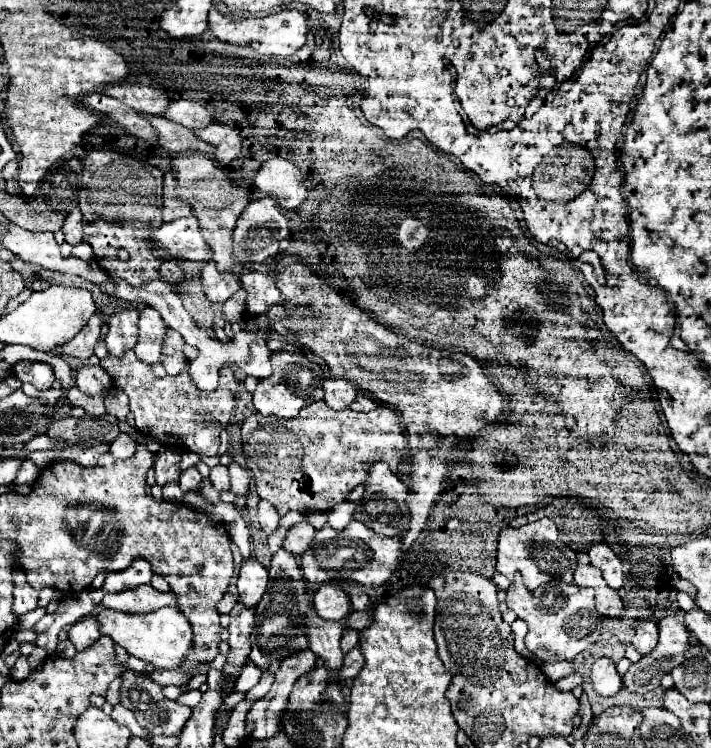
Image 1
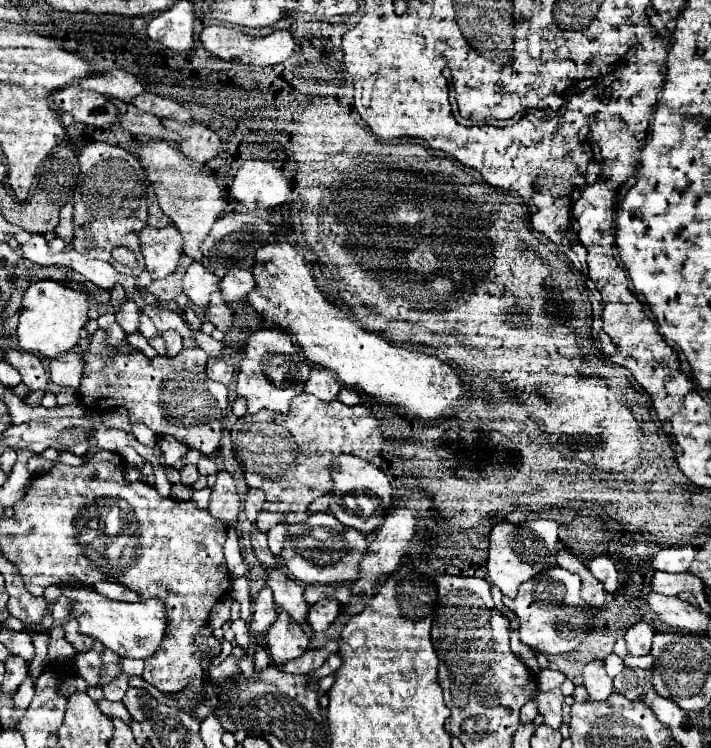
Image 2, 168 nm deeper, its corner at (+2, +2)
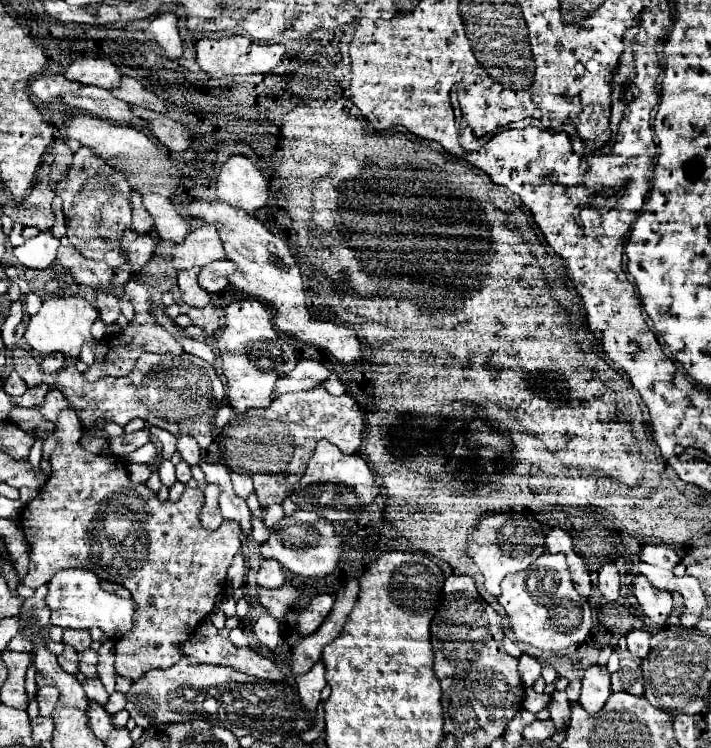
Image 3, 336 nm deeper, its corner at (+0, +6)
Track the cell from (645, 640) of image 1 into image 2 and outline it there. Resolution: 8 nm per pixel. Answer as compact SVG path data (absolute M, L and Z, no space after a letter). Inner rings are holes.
M637 623L627 629L625 641L631 655L647 655L651 651L651 639L655 635L655 629L649 623Z

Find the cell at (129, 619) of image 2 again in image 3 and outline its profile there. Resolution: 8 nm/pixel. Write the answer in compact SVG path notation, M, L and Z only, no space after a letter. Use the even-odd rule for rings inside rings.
M63 569L53 575L47 583L47 605L51 609L51 625L61 629L91 629L93 625L111 635L111 639L119 639L127 635L133 627L135 603L133 599L121 599L113 593L105 593L99 587L99 579L93 571L83 569Z

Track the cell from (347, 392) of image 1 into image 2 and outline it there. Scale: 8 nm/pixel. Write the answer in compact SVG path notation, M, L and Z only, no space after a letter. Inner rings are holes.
M311 369L311 375L305 381L305 391L313 393L319 399L329 401L329 399L337 399L341 385L331 373L325 373L323 369Z

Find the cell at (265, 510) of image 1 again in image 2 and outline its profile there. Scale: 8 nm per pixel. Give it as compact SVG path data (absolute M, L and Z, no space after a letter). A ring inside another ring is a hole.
M248 491L244 500L246 501L244 504L244 510L247 519L249 519L251 523L255 523L255 521L257 521L257 515L263 510L262 506L265 501L265 494L263 491ZM250 492L255 492L258 495L250 494Z

